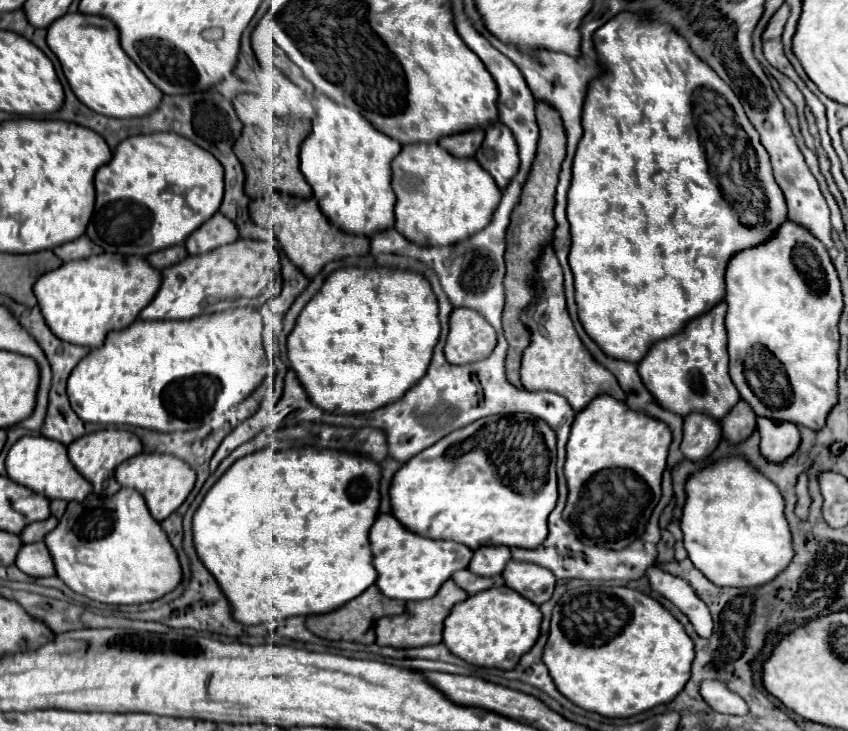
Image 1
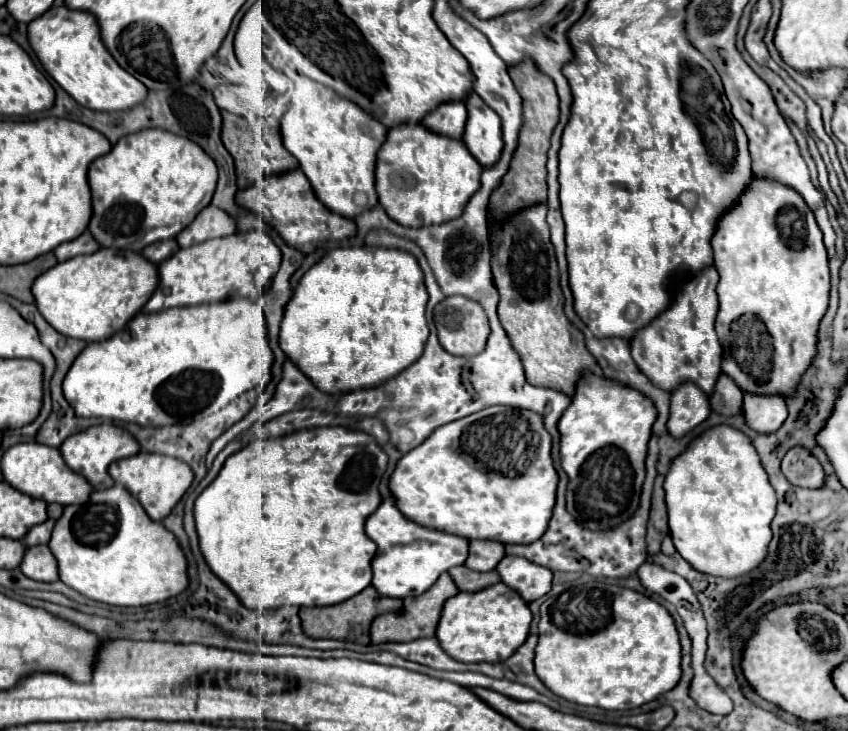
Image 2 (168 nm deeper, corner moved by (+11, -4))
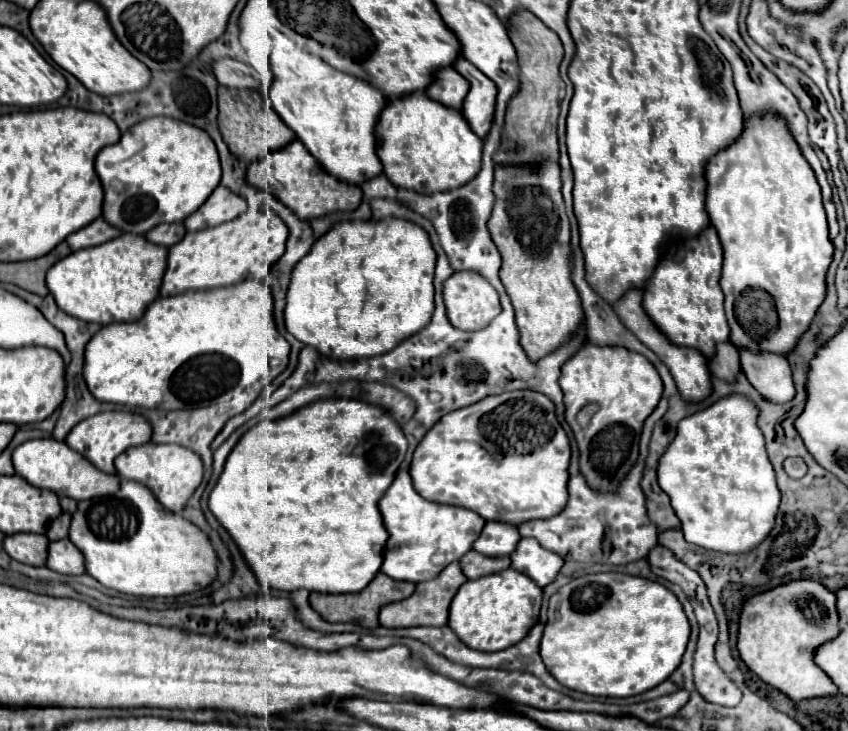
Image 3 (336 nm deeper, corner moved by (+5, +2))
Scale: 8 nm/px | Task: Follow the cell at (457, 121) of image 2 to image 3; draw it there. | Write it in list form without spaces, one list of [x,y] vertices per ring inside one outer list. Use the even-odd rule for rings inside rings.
[[[451,69],[451,71],[443,71],[443,75],[439,75],[435,83],[431,83],[427,95],[447,107],[461,109],[467,91],[469,91],[469,83],[455,69]]]

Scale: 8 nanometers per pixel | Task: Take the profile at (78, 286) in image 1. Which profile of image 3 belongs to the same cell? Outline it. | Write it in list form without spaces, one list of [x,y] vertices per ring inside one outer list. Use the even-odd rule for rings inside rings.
[[[119,235],[99,247],[73,251],[57,261],[47,273],[47,287],[57,305],[83,321],[109,325],[115,321],[137,321],[149,303],[159,297],[163,271],[167,267],[167,247],[147,241],[143,235]]]

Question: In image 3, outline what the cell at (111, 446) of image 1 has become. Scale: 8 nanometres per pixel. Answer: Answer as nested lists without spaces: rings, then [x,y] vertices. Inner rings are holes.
[[[107,411],[107,413],[87,417],[81,423],[77,423],[77,427],[67,435],[65,441],[67,441],[69,447],[79,451],[83,457],[87,457],[101,471],[115,473],[113,459],[117,455],[121,455],[125,449],[129,449],[129,447],[143,445],[143,443],[151,441],[151,435],[153,435],[151,423],[143,415],[131,413],[131,411]]]

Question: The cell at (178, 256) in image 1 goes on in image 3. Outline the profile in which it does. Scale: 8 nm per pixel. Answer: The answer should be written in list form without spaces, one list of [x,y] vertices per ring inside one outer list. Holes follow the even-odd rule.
[[[165,223],[163,227],[153,227],[153,231],[149,231],[145,237],[147,237],[151,243],[171,247],[173,243],[181,241],[183,235],[185,235],[183,223],[169,223],[169,225]]]

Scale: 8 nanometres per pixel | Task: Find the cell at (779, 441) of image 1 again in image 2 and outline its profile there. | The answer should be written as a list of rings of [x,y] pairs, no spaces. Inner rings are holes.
[[[745,393],[743,415],[753,431],[775,433],[787,417],[787,405],[781,397],[759,397]]]

